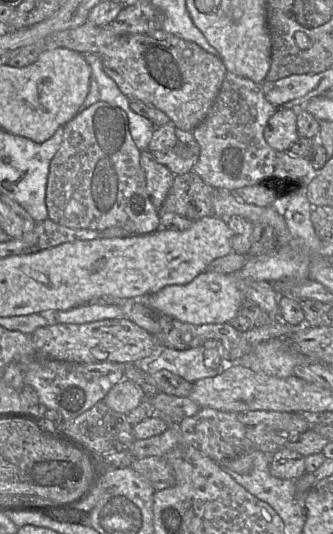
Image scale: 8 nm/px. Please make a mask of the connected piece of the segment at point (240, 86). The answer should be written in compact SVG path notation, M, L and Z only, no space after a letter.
M226 72L220 90L206 118L191 131L200 149L198 160L191 171L210 186L229 192L235 192L247 186L255 186L257 182L264 181L274 172L277 152L267 144L263 133L269 118L277 110L265 99L261 84Z

